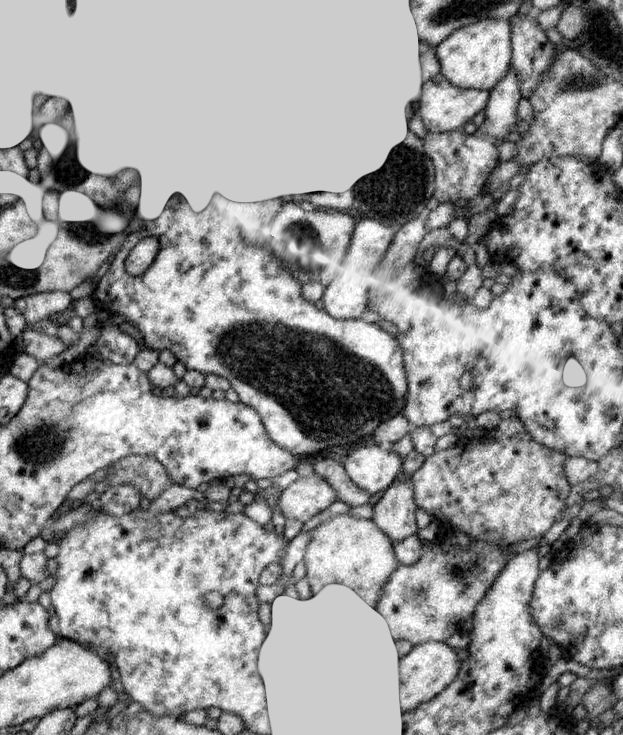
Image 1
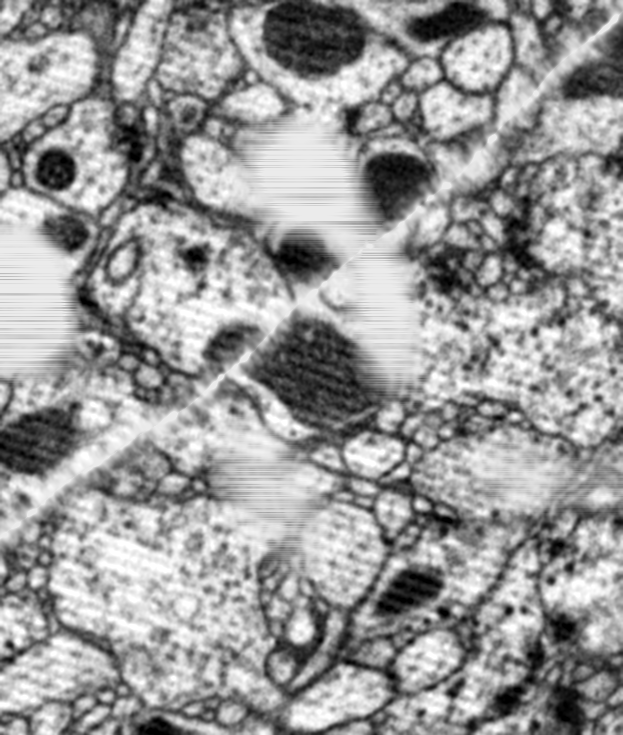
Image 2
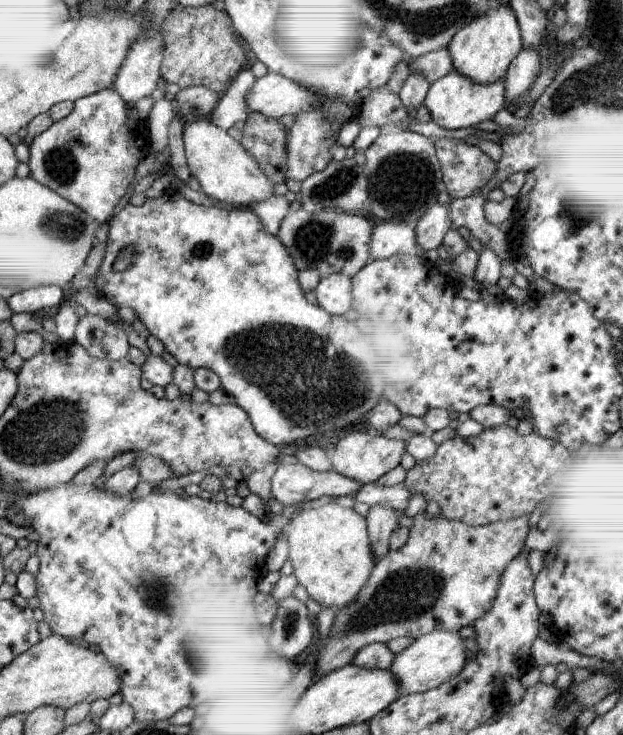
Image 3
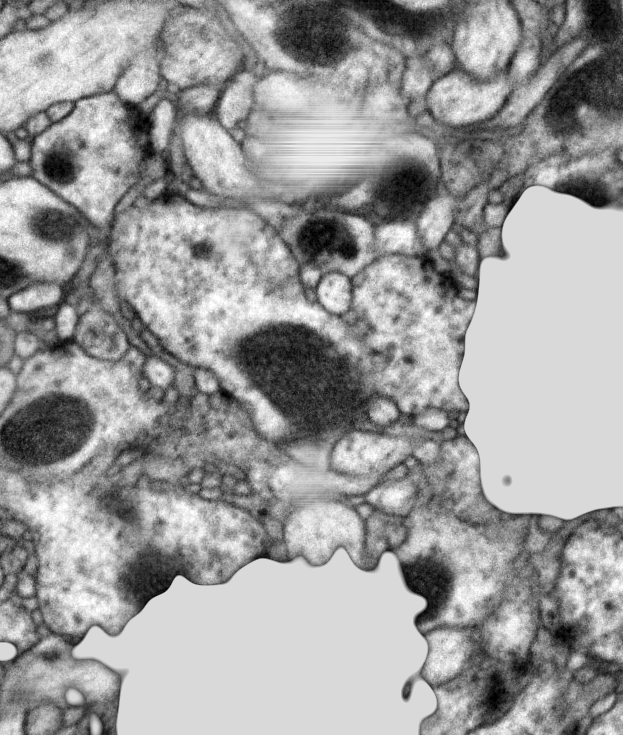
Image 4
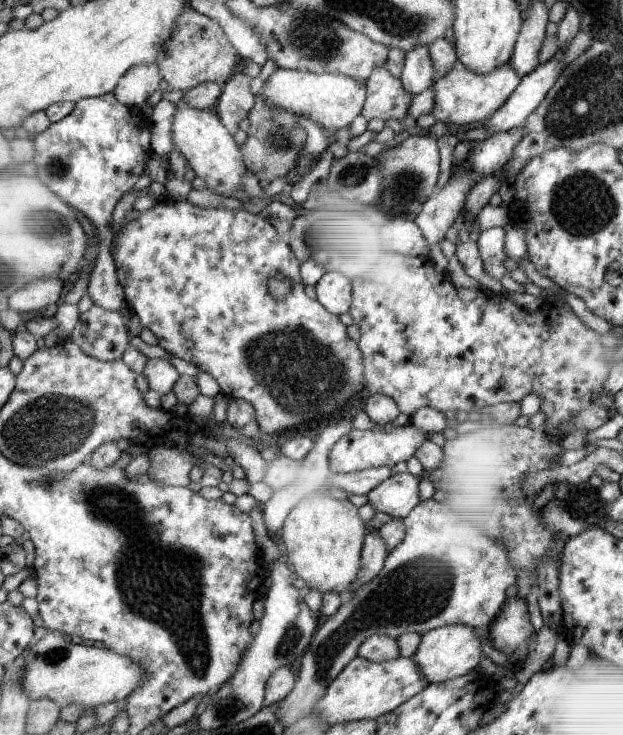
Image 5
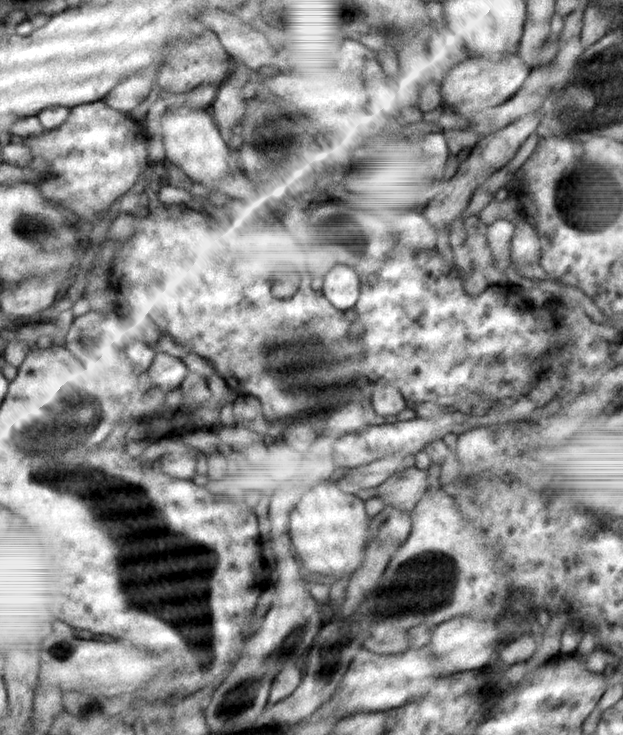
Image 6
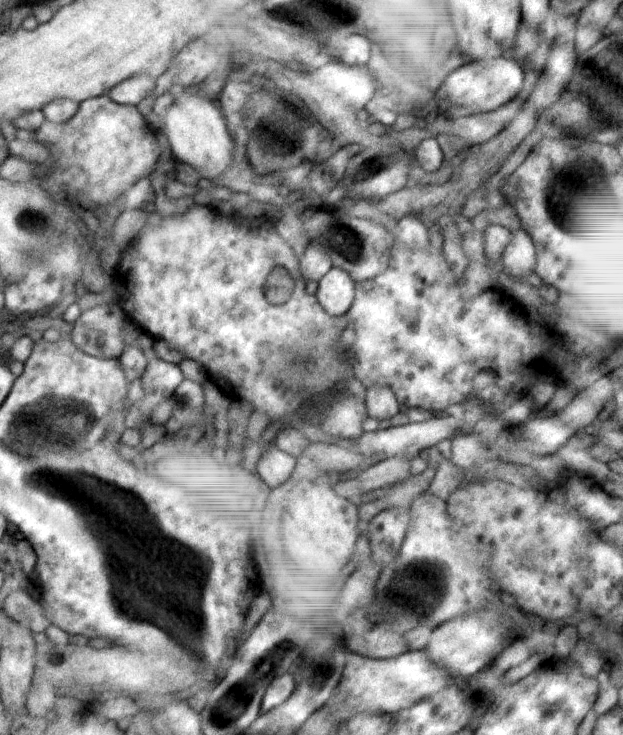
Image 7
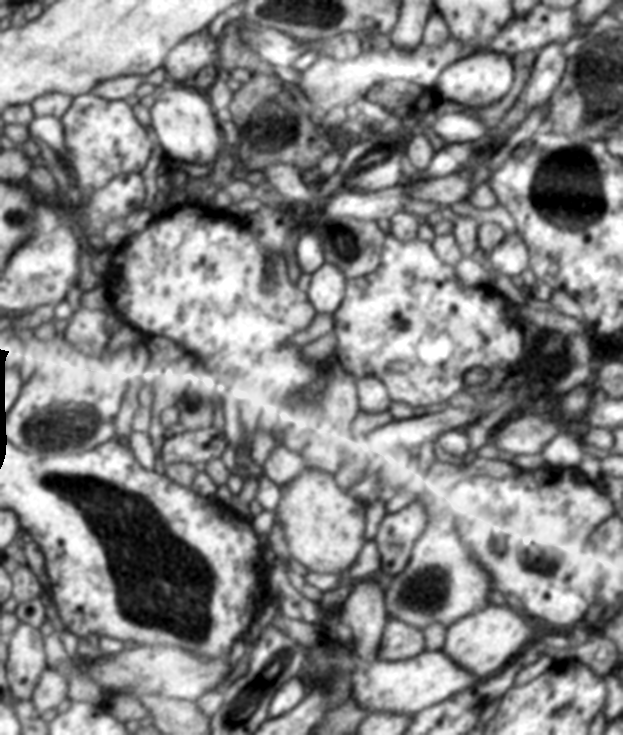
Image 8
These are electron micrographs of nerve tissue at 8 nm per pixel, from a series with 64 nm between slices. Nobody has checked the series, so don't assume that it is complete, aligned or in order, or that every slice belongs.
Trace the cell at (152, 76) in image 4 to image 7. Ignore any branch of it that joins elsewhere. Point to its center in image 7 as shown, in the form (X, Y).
(129, 92)

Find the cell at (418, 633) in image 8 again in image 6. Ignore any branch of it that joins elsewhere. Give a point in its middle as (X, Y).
(384, 640)

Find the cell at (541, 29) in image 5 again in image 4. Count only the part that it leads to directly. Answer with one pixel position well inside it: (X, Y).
(527, 60)

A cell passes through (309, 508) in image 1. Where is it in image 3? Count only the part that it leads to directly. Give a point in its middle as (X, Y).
(295, 483)

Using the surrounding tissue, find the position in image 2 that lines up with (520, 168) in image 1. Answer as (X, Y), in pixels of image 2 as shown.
(535, 166)

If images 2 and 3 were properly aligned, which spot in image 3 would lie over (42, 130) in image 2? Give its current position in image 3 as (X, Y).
(49, 124)

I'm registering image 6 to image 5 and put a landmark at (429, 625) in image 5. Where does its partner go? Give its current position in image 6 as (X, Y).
(435, 620)

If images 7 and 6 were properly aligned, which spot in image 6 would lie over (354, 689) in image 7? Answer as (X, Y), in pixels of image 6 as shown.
(360, 684)

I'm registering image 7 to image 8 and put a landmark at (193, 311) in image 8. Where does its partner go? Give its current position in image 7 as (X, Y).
(202, 314)

